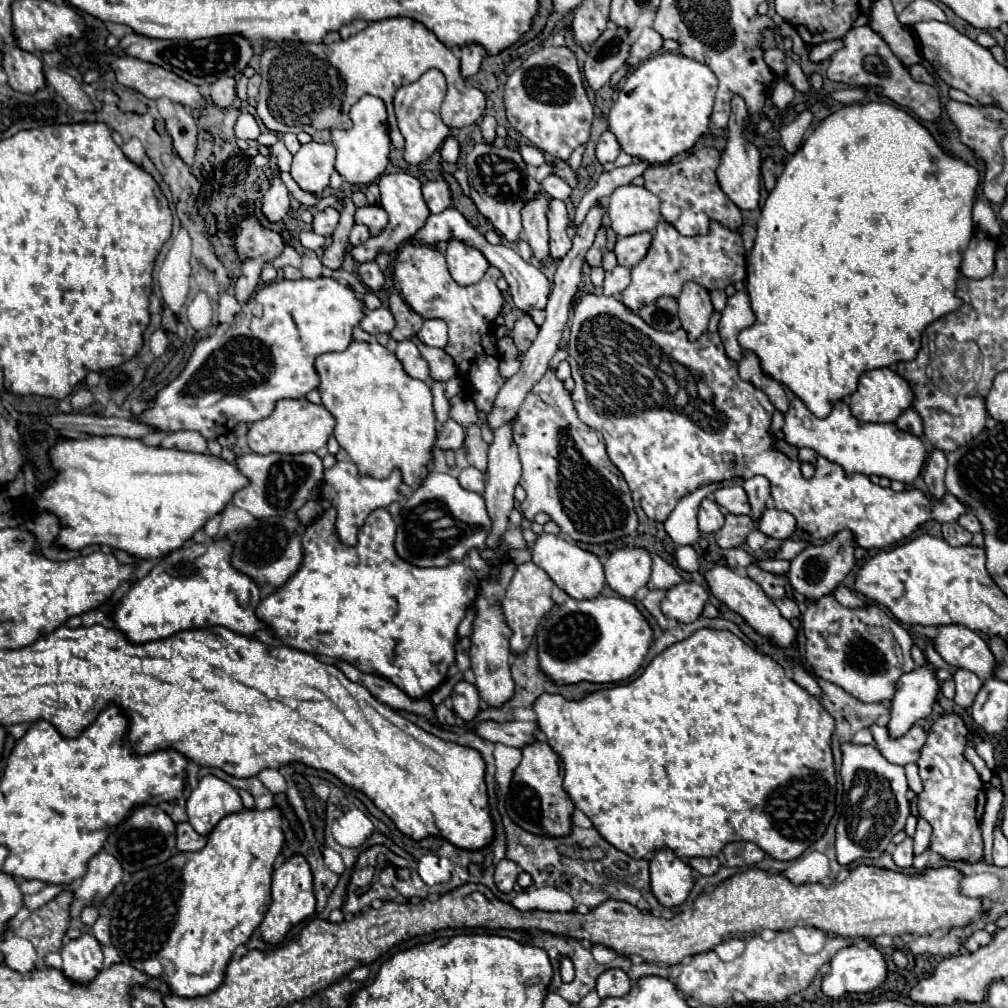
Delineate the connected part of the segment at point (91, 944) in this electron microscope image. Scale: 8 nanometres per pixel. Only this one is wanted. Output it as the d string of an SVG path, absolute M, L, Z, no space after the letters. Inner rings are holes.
M81 935L65 943L61 949L61 957L63 975L77 985L89 985L103 969L101 945L93 935Z

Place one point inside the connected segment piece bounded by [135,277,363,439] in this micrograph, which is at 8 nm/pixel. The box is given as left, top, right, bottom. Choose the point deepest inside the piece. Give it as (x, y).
(236, 375)

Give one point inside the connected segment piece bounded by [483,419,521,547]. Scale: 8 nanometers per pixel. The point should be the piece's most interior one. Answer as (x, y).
(504, 471)

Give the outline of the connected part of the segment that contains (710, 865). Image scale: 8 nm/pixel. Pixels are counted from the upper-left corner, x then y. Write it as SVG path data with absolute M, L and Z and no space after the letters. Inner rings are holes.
M693 857L693 859L689 859L689 865L691 865L697 873L701 873L703 877L717 873L719 867L721 867L721 863L719 863L717 857Z

